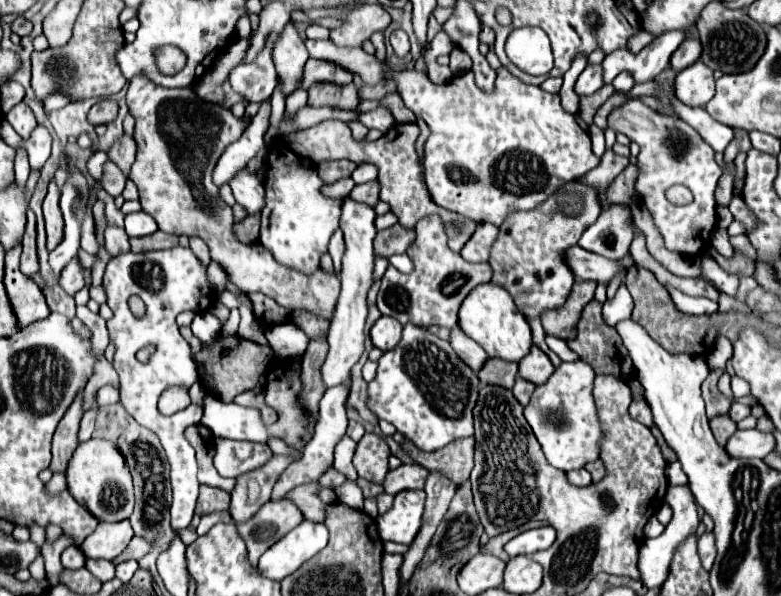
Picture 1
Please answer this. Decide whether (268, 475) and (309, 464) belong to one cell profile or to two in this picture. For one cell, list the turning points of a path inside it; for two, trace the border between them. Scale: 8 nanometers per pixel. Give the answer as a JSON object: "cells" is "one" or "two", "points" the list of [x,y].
{"cells":"two","points":[[271,500],[271,492],[276,481],[288,468],[288,465],[294,461]]}

